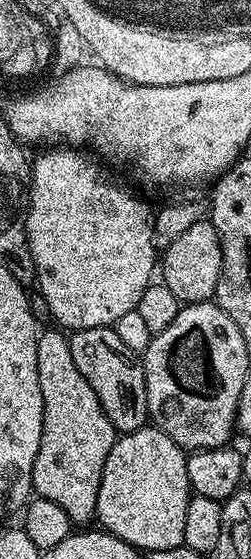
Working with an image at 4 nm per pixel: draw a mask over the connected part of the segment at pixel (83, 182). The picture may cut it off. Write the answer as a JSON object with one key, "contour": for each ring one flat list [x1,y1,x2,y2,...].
{"contour":[[50,146,38,157,33,157,30,170,30,191,28,193,28,207,26,210,26,241,30,247,30,253,34,259,34,271,36,273,36,288,42,291,42,300,46,303,48,311,54,315,53,323,59,329,69,330,71,333,89,328,111,327,123,314,135,311,140,302,144,290,156,276,156,245,154,242,154,212,136,193,122,184,117,184,100,165,97,159,89,160,81,156,79,149,74,146]]}

